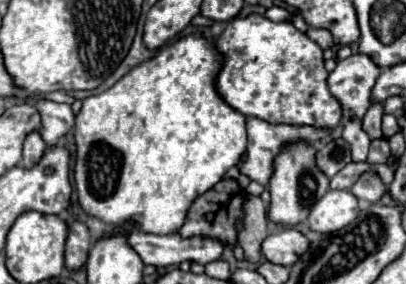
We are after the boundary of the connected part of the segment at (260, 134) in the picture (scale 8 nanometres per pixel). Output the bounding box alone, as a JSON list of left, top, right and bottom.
[240,118,328,184]

